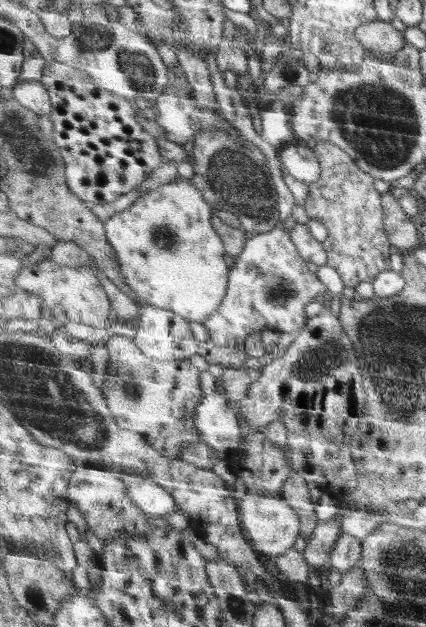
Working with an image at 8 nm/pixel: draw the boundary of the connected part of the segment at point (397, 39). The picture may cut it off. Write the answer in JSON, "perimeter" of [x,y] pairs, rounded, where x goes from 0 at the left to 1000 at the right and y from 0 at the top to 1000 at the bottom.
{"perimeter":[[[899,32],[859,37],[836,49],[836,57],[859,77],[885,81],[885,88],[930,86],[955,72],[951,54]]]}

